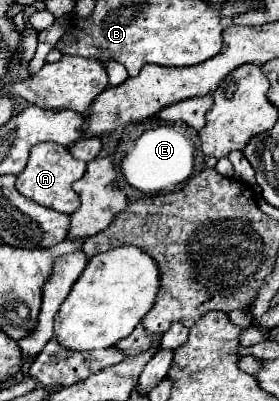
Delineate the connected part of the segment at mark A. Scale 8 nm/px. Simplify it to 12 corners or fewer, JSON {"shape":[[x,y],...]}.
{"shape":[[59,143],[31,149],[25,197],[71,215],[87,163]]}

